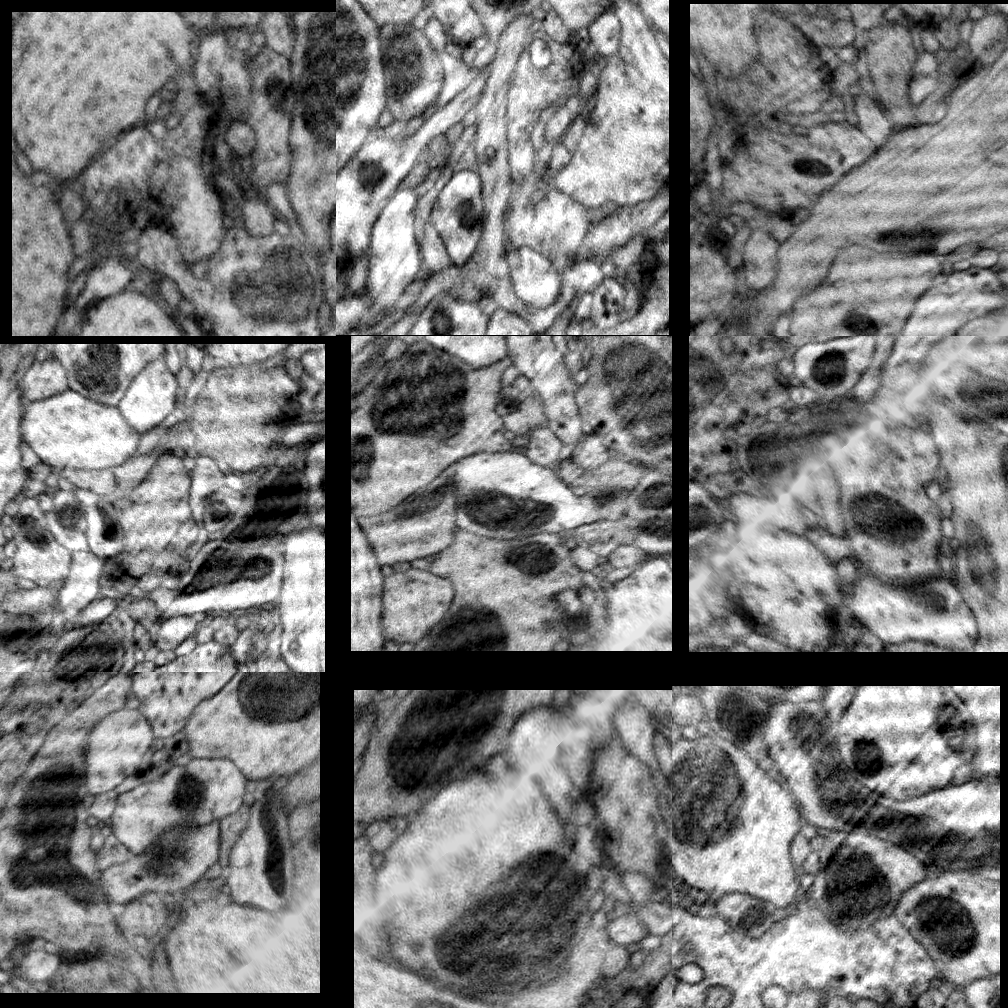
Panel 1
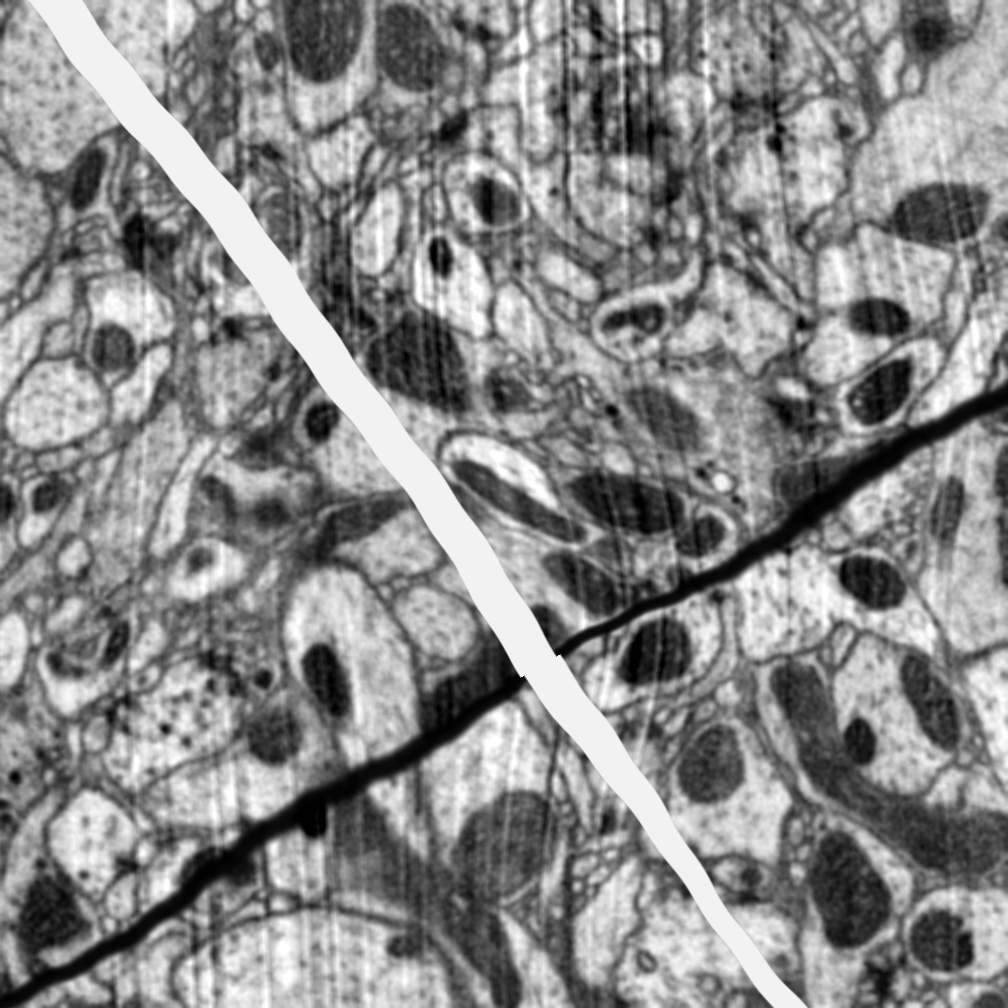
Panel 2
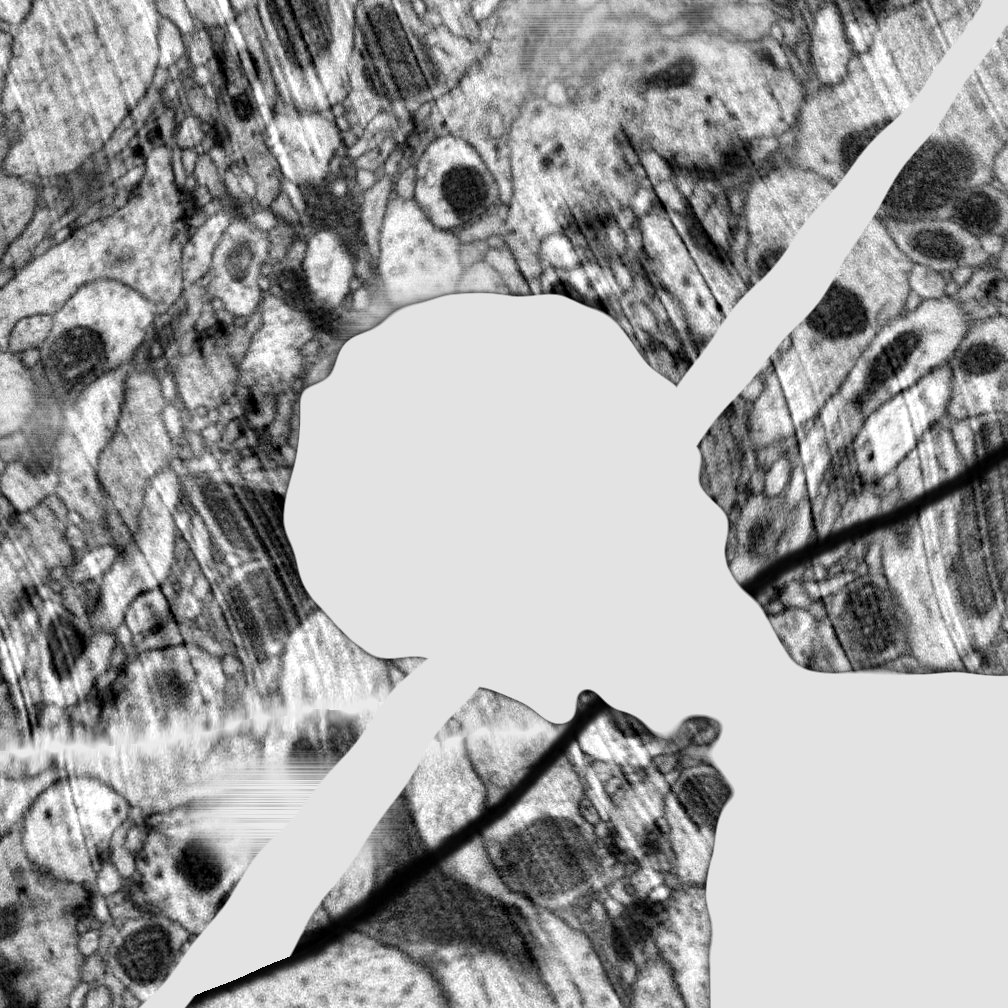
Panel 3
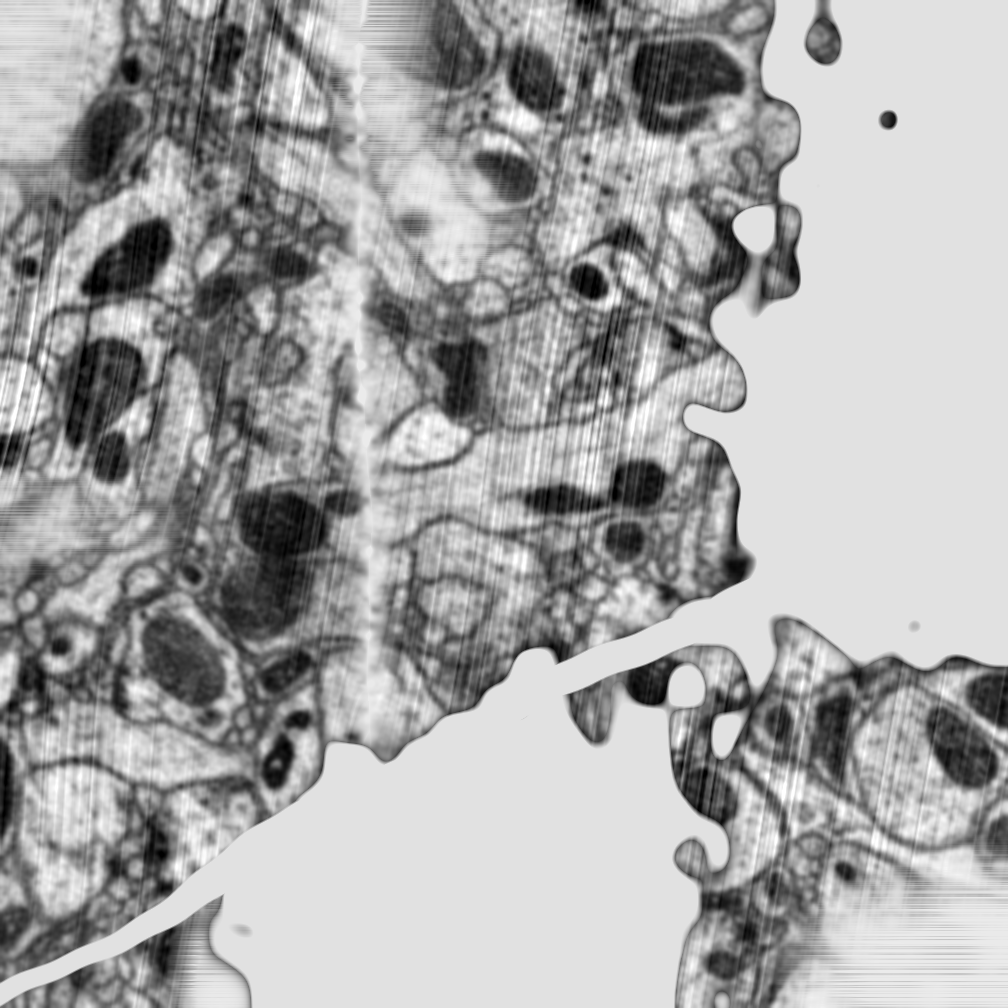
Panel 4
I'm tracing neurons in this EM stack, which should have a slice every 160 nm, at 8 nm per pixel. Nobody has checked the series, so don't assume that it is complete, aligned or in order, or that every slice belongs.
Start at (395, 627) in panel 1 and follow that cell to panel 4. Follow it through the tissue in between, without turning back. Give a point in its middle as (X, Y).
(463, 607)

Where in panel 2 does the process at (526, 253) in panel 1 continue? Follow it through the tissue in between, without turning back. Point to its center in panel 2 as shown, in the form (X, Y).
(558, 271)

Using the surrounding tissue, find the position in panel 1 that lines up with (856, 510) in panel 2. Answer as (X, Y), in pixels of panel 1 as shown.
(873, 515)

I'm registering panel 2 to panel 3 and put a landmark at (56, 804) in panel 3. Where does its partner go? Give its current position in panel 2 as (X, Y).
(55, 833)

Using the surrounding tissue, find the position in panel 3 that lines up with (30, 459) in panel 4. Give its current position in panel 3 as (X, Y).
(3, 460)

